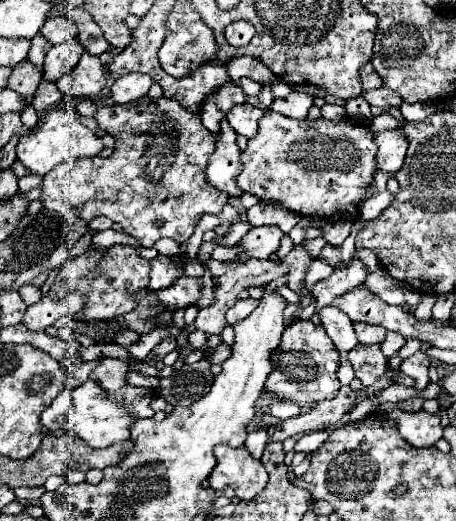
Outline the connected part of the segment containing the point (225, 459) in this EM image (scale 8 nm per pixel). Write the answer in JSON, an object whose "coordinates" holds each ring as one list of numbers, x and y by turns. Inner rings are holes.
{"coordinates":[[218,445,214,449,214,457,218,459,218,465,208,477,214,491,232,489,238,499,252,499,266,487,268,473,258,459,246,453,246,447,234,449]]}

